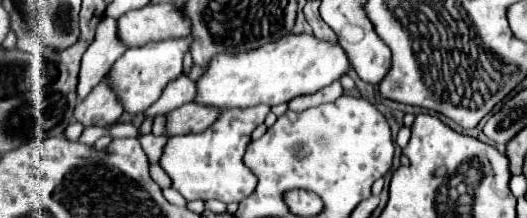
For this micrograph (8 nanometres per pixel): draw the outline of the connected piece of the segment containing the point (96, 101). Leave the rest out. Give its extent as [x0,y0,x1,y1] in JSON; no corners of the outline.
[75,81,121,127]

